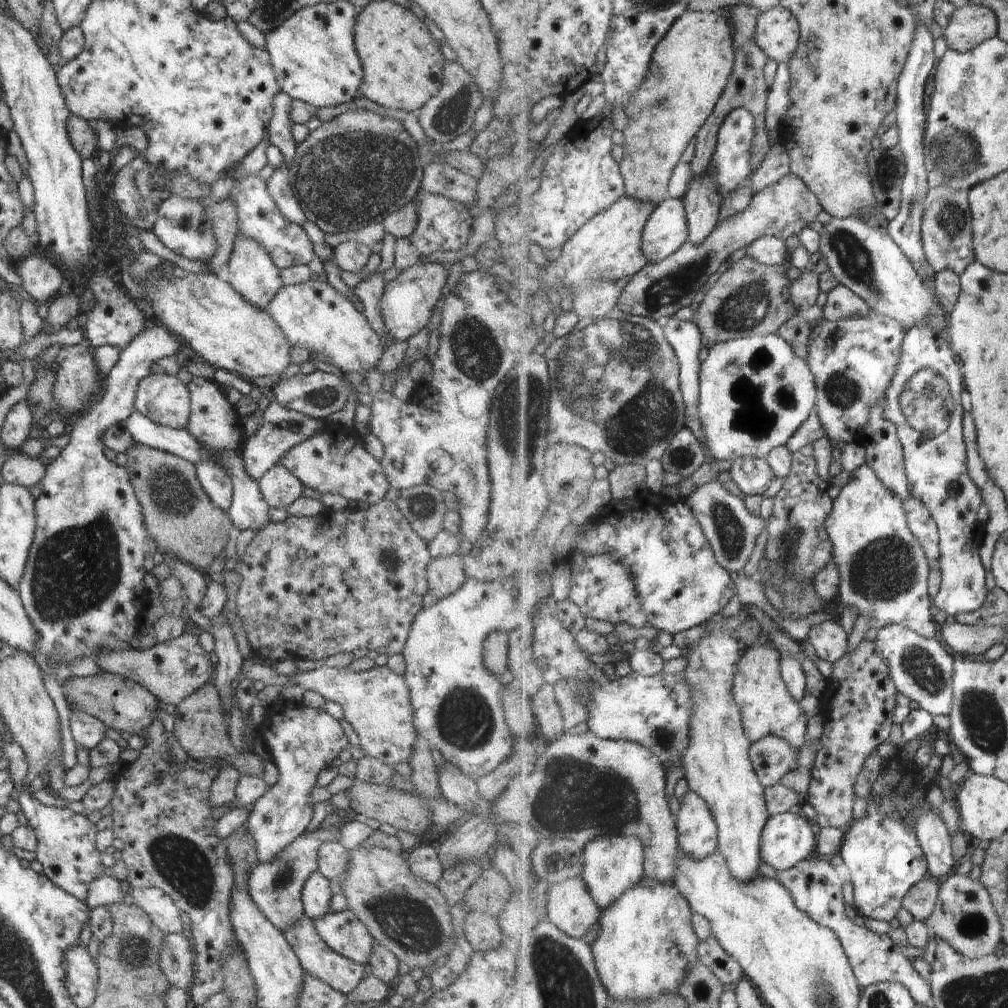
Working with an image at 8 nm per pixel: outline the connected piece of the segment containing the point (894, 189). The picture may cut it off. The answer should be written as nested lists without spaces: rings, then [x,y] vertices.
[[[900,145],[886,150],[879,147],[872,151],[872,184],[890,223],[898,218],[901,211],[906,172],[906,156],[902,154]]]

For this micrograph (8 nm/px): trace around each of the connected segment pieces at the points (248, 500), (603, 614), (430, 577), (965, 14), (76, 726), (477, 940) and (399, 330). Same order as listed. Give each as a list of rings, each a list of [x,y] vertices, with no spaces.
[[[242,449],[238,452],[232,450],[224,454],[216,454],[214,458],[224,466],[224,470],[232,478],[232,506],[227,512],[230,520],[241,531],[261,529],[269,522],[270,507],[260,492],[259,482],[252,476],[248,476],[244,468]]]
[[[600,553],[584,561],[584,566],[580,565],[578,574],[571,578],[571,591],[570,599],[583,608],[588,618],[607,620],[612,624],[627,622],[641,629],[650,625],[648,614],[638,602],[634,574],[612,554]]]
[[[461,555],[431,558],[426,567],[428,590],[437,600],[457,591],[467,579]]]
[[[965,4],[952,14],[950,26],[945,30],[949,48],[970,52],[980,44],[999,36],[999,16],[990,7],[977,4]]]
[[[72,708],[70,714],[70,732],[73,733],[74,742],[80,748],[92,749],[106,738],[108,726],[98,718],[82,712],[80,708]]]
[[[469,911],[465,916],[464,934],[474,951],[499,948],[504,938],[497,918],[478,911]]]
[[[418,262],[416,265],[402,271],[397,278],[385,283],[384,292],[380,300],[380,310],[382,320],[386,326],[386,332],[390,334],[390,345],[393,342],[407,340],[416,336],[420,330],[426,327],[434,305],[438,302],[442,288],[448,280],[449,269],[443,263],[423,264]]]

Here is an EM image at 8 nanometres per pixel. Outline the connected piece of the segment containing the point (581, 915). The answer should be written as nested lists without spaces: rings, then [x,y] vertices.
[[[584,878],[552,883],[548,898],[549,919],[560,930],[577,939],[584,939],[603,916],[603,909],[592,896]]]

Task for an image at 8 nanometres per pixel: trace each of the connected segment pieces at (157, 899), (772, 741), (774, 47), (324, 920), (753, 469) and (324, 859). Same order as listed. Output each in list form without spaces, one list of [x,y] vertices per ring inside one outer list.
[[[156,887],[130,890],[133,902],[148,918],[165,933],[182,933],[180,910],[174,901]]]
[[[774,734],[758,740],[751,748],[751,758],[767,788],[778,784],[788,772],[796,770],[799,754],[788,740]]]
[[[781,4],[762,13],[757,41],[770,59],[788,64],[798,54],[803,29],[800,20]]]
[[[350,911],[314,918],[312,926],[320,939],[338,954],[365,965],[372,954],[373,938],[368,928]]]
[[[752,456],[736,460],[731,475],[743,493],[759,496],[762,496],[777,478],[776,472],[768,464],[768,458],[752,458]]]
[[[322,842],[318,848],[317,869],[330,880],[333,894],[340,893],[340,878],[346,874],[350,860],[350,850],[339,842]]]

